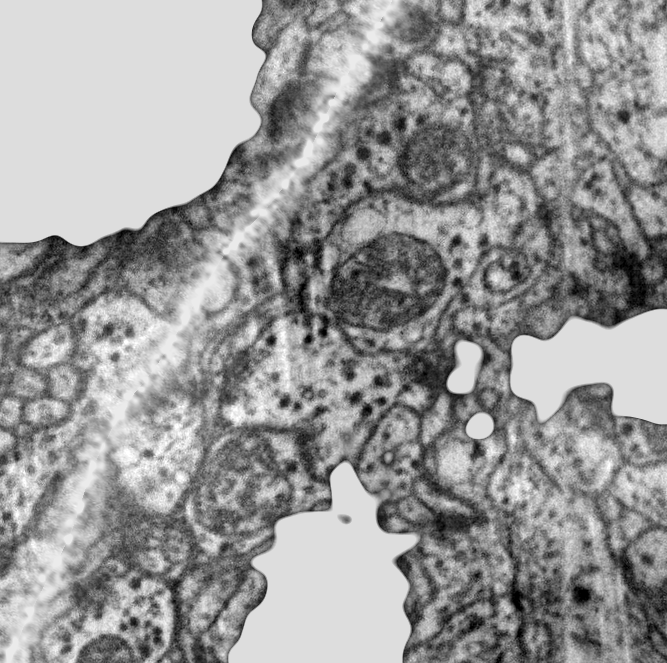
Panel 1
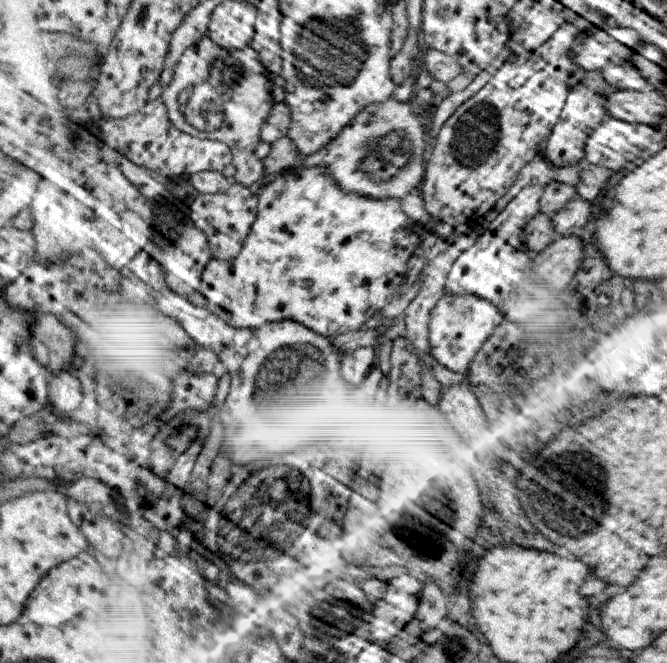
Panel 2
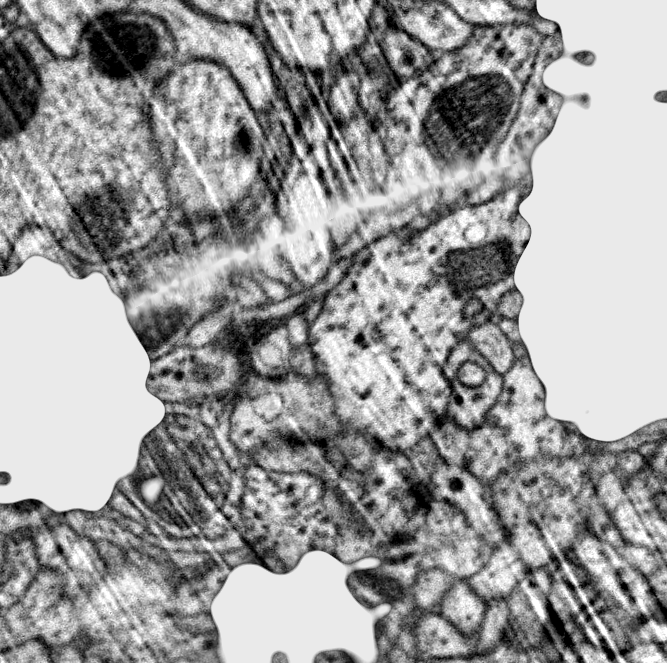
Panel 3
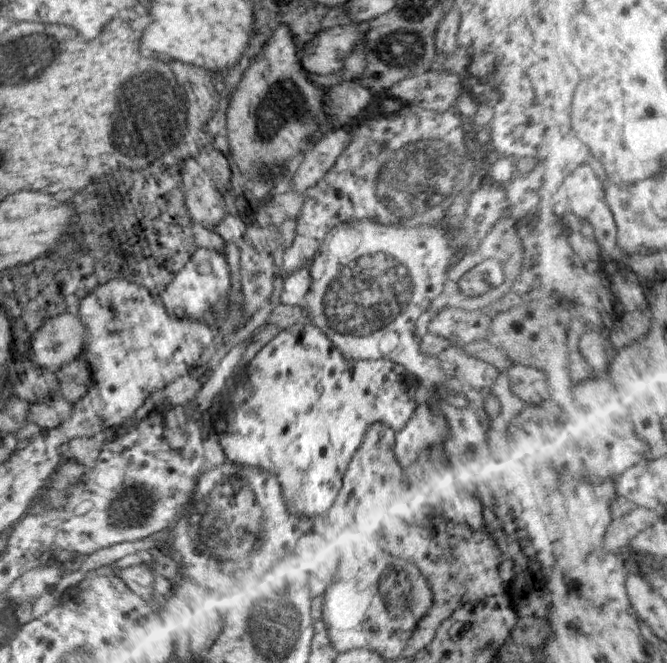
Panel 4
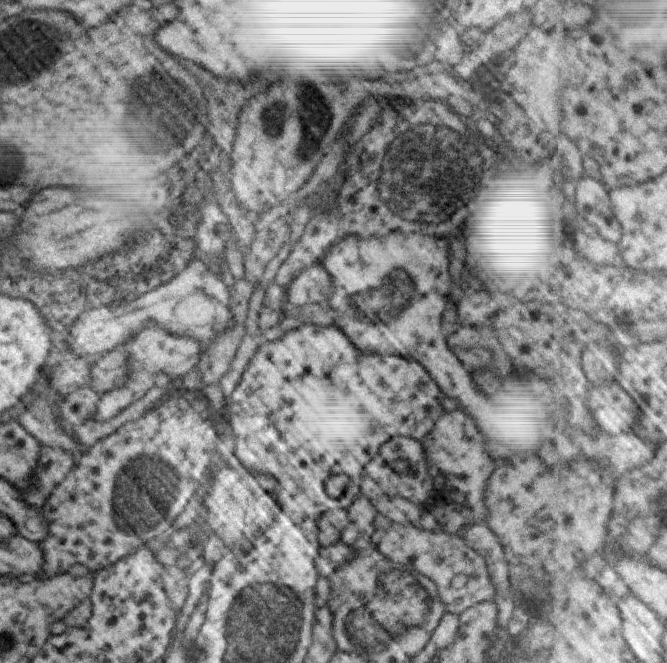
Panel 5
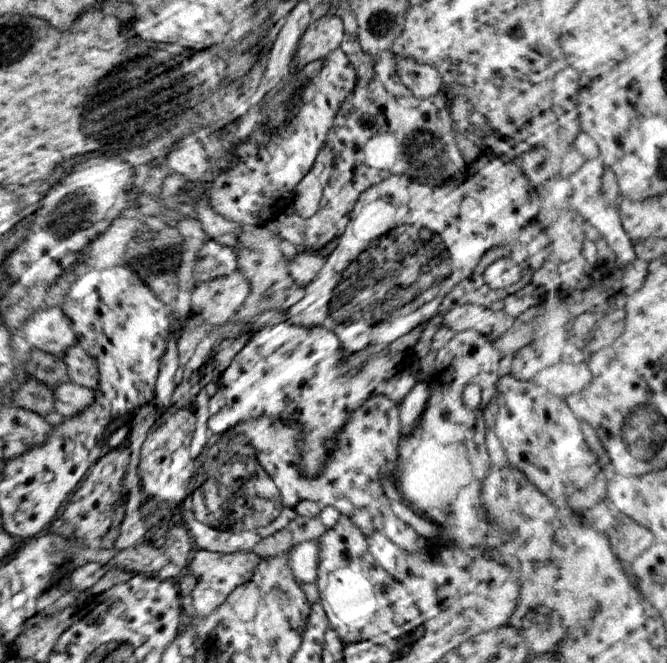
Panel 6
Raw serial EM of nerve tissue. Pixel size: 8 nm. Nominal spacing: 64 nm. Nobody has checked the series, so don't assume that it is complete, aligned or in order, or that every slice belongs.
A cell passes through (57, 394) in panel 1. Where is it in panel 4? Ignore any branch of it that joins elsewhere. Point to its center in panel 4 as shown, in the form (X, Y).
(71, 382)

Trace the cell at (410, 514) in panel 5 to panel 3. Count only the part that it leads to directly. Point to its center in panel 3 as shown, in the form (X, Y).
(489, 339)

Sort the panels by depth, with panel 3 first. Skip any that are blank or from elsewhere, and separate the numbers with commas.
3, 5, 2, 4, 1, 6

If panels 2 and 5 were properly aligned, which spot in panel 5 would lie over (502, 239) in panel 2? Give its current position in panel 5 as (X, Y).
(136, 374)

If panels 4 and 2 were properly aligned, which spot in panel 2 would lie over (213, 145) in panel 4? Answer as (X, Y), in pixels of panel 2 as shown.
(488, 472)

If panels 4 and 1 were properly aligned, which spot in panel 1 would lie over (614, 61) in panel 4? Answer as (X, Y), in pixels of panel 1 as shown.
(621, 60)

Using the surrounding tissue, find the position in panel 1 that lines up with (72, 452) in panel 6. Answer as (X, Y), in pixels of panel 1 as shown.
(29, 459)

